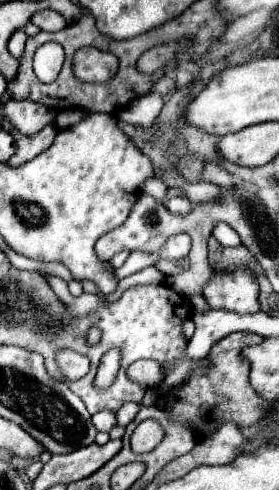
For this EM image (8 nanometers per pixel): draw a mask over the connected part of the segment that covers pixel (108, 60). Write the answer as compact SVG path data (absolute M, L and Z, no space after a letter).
M94 47L78 49L74 55L74 75L80 81L104 83L114 77L118 69L118 59L112 53L102 53Z

